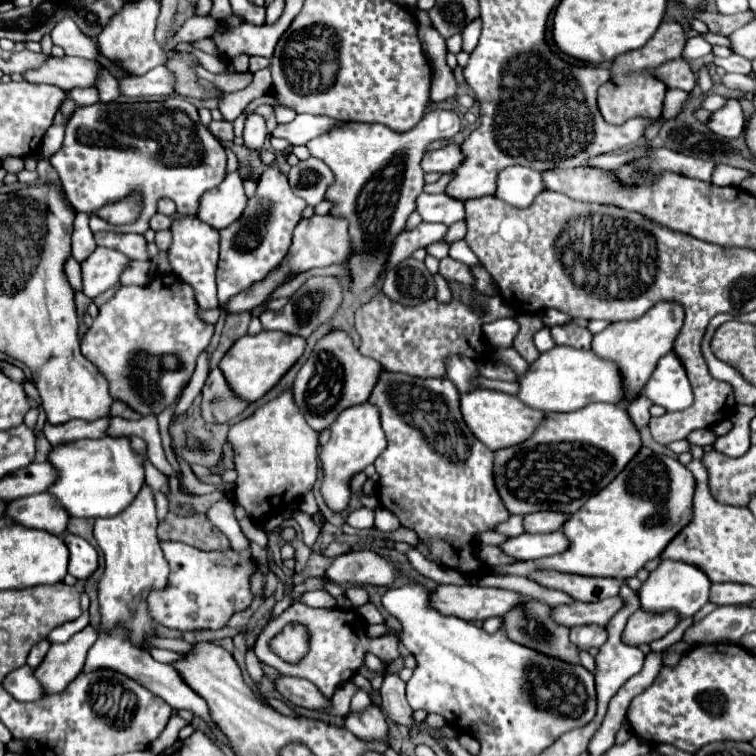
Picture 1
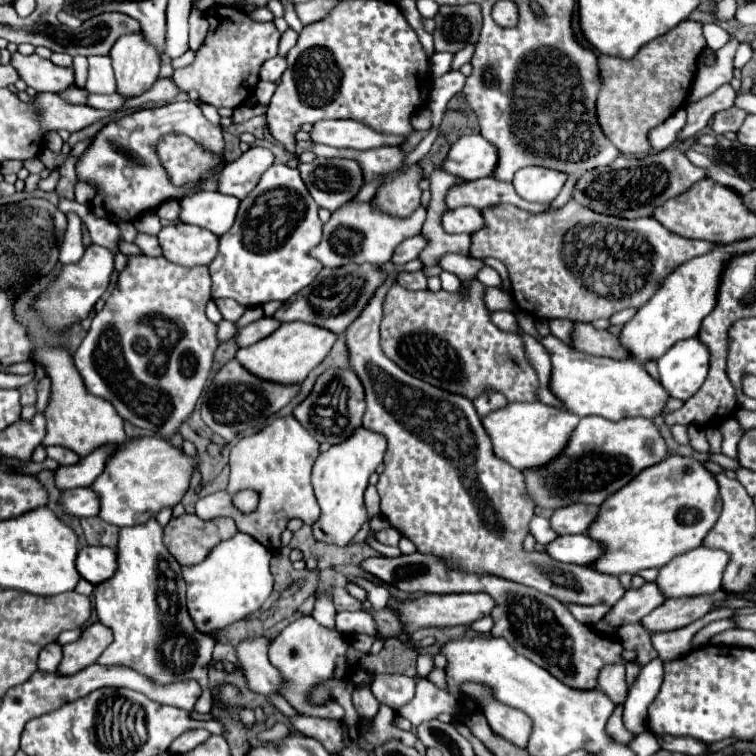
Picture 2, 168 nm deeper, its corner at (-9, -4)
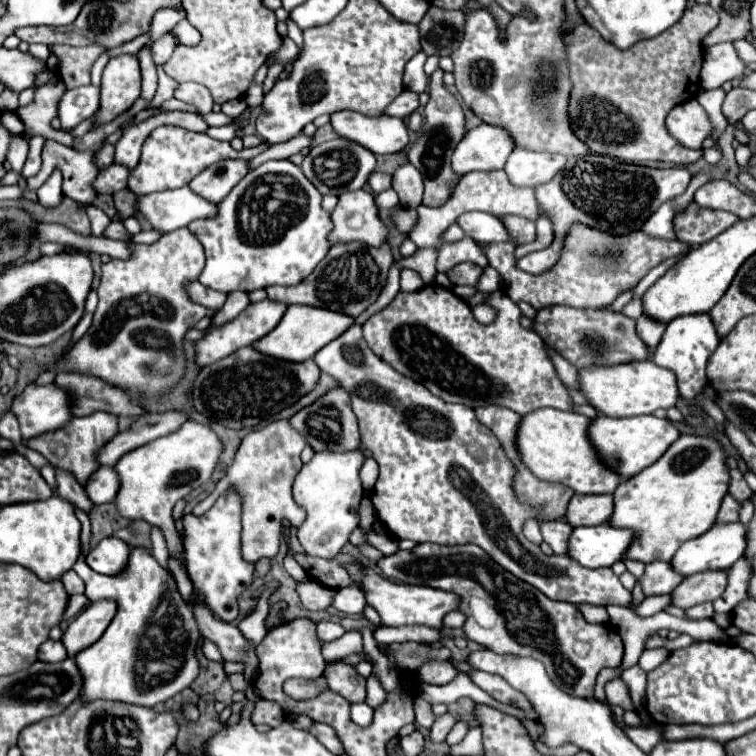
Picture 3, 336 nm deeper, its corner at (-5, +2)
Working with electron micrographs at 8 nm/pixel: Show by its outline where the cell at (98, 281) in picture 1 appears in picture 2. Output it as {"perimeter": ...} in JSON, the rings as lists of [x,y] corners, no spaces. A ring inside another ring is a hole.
{"perimeter":[[[91,244],[87,248],[85,256],[77,264],[63,266],[63,270],[59,272],[59,278],[55,282],[51,282],[49,288],[39,298],[37,310],[41,310],[43,320],[51,328],[63,328],[63,326],[69,326],[73,322],[87,318],[87,314],[93,310],[95,302],[103,296],[103,292],[107,290],[107,286],[111,282],[111,274],[115,272],[113,258],[115,256],[111,252],[107,252],[107,248],[99,248],[99,246]]]}

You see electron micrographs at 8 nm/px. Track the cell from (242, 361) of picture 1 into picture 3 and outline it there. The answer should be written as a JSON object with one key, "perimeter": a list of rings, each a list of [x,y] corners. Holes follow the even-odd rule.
{"perimeter":[[[289,306],[281,322],[273,332],[269,332],[265,338],[255,342],[255,348],[259,352],[269,354],[273,358],[283,358],[291,362],[303,362],[307,358],[313,358],[325,344],[341,336],[349,326],[353,324],[353,318],[347,314],[339,314],[327,308],[313,308],[313,306]]]}

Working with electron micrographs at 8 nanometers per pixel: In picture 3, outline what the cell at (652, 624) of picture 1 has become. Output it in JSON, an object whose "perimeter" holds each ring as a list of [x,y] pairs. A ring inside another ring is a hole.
{"perimeter":[[[707,570],[703,574],[687,576],[673,590],[673,604],[679,608],[691,608],[701,602],[717,600],[727,588],[727,570]]]}

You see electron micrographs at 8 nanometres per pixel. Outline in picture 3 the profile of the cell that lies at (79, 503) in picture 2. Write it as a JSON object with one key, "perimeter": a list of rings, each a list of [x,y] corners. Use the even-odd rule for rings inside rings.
{"perimeter":[[[113,466],[99,468],[87,482],[85,492],[93,500],[93,504],[105,504],[115,500],[115,494],[119,492],[119,476]]]}

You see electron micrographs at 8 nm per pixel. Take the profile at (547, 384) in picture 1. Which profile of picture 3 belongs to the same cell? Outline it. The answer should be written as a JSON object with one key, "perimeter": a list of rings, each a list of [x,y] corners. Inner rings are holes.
{"perimeter":[[[651,360],[645,362],[629,362],[611,368],[591,366],[579,370],[581,390],[587,396],[589,404],[595,406],[605,416],[641,416],[651,414],[657,408],[671,408],[679,398],[679,390],[675,390],[675,374],[671,370],[663,370],[655,366]]]}

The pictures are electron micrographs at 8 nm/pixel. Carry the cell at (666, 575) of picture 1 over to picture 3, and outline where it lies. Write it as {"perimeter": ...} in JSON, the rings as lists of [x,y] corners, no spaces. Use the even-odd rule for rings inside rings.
{"perimeter":[[[741,522],[715,524],[703,536],[697,536],[697,538],[685,542],[673,556],[671,564],[683,576],[691,576],[691,574],[697,574],[697,572],[703,572],[709,568],[727,570],[735,560],[739,560],[743,556],[743,552],[745,552],[745,526]]]}

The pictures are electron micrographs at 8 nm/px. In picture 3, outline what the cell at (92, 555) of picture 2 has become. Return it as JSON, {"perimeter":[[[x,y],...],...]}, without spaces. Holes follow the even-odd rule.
{"perimeter":[[[103,538],[97,548],[93,548],[89,552],[89,556],[85,558],[87,566],[99,574],[105,574],[105,576],[115,576],[115,574],[121,574],[123,568],[127,566],[129,562],[129,552],[131,548],[119,540],[119,538]]]}

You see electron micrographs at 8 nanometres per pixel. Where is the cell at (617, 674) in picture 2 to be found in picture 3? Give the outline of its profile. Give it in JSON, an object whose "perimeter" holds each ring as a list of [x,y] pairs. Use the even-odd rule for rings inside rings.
{"perimeter":[[[621,678],[609,680],[605,684],[605,695],[610,706],[621,706],[623,710],[633,710],[633,700],[627,684]]]}

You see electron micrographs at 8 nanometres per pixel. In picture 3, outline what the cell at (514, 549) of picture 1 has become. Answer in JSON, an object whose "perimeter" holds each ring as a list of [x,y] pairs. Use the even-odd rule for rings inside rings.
{"perimeter":[[[609,524],[575,528],[569,538],[569,556],[585,568],[611,568],[623,560],[627,546],[631,546],[633,530],[615,528]],[[609,564],[609,566],[597,566]]]}

